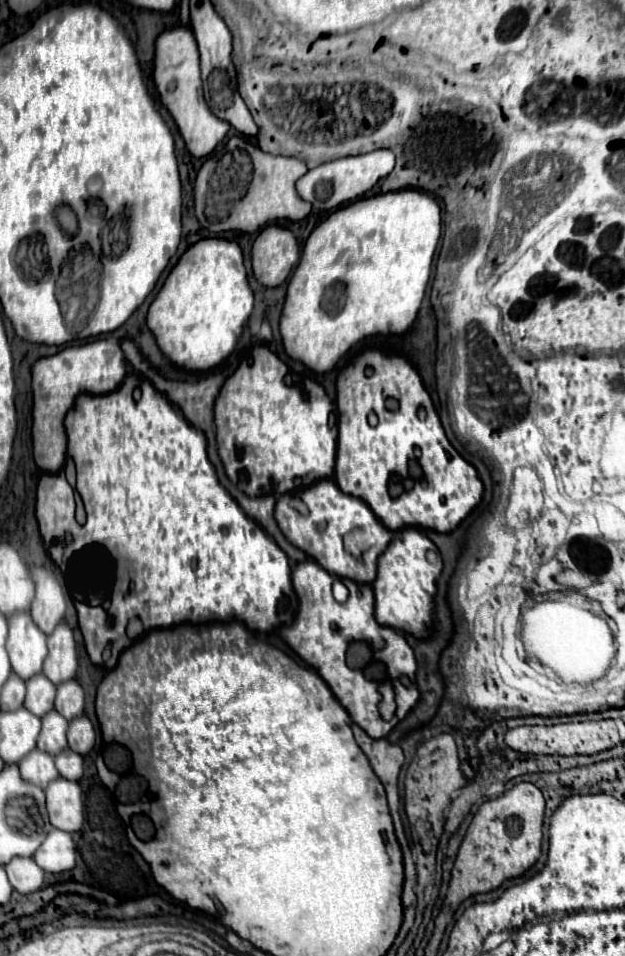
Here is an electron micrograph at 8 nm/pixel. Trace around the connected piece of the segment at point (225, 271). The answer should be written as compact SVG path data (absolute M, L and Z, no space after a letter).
M203 239L189 247L173 267L165 285L157 293L147 313L147 325L153 331L163 355L187 371L209 371L221 365L237 347L243 327L253 311L253 291L247 283L241 247L225 239Z

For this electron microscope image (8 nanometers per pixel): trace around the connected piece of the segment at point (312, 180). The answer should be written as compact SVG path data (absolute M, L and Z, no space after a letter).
M377 149L365 155L337 159L333 163L323 163L321 167L307 171L297 181L297 193L301 199L309 201L315 209L331 211L331 209L341 207L343 203L363 197L367 191L371 191L377 185L379 179L387 177L393 171L393 167L395 167L395 153L391 149Z

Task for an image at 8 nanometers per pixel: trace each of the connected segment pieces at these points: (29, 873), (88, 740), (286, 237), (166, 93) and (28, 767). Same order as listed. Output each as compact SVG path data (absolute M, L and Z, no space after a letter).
M31 857L9 861L5 865L5 871L7 871L9 883L21 895L29 895L43 889L43 871L41 867L37 867L37 863L33 863Z
M85 715L81 719L73 719L69 723L67 741L69 741L69 747L79 755L87 755L93 749L93 745L95 745L95 729L93 729L91 721Z
M269 225L253 243L253 273L265 287L279 287L299 261L299 245L291 231Z
M177 27L159 35L155 43L155 69L153 81L159 91L163 107L173 115L181 137L193 157L207 157L215 147L227 137L229 123L217 119L203 101L201 89L201 71L197 59L197 43L193 43L193 33L189 27Z
M31 751L25 759L21 759L19 763L19 771L21 771L21 779L37 785L41 789L45 789L53 779L57 779L57 769L53 763L53 757L49 753L43 751Z

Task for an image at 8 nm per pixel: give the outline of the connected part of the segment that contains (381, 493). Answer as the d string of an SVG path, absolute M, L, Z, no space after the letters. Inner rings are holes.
M377 349L359 355L349 369L341 371L337 379L337 415L339 439L335 481L341 491L365 501L387 529L397 531L401 527L429 527L437 533L449 533L481 501L483 483L475 467L467 463L445 437L445 431L435 413L431 397L421 383L421 377L405 359L387 357ZM419 409L427 411L425 419L417 417ZM369 413L375 413L379 417L377 427L369 427ZM411 463L417 463L421 473L413 473Z

